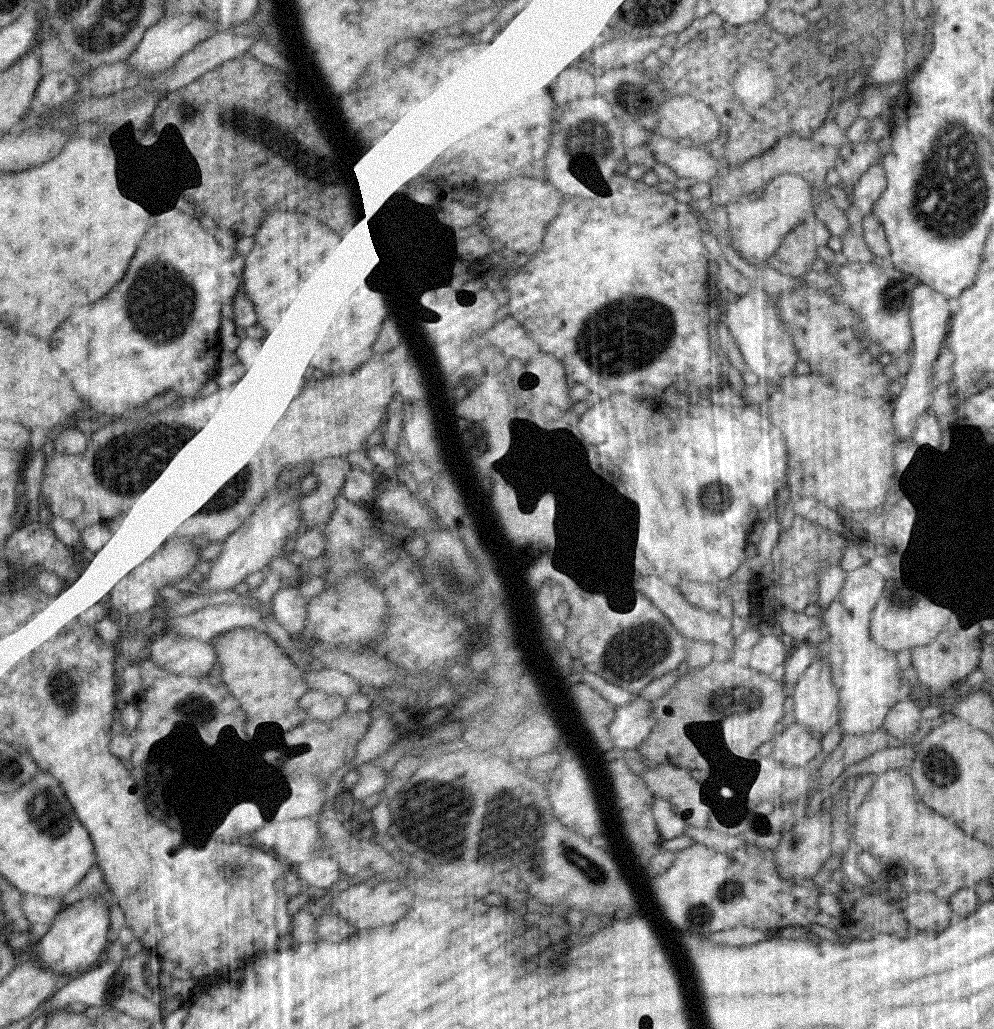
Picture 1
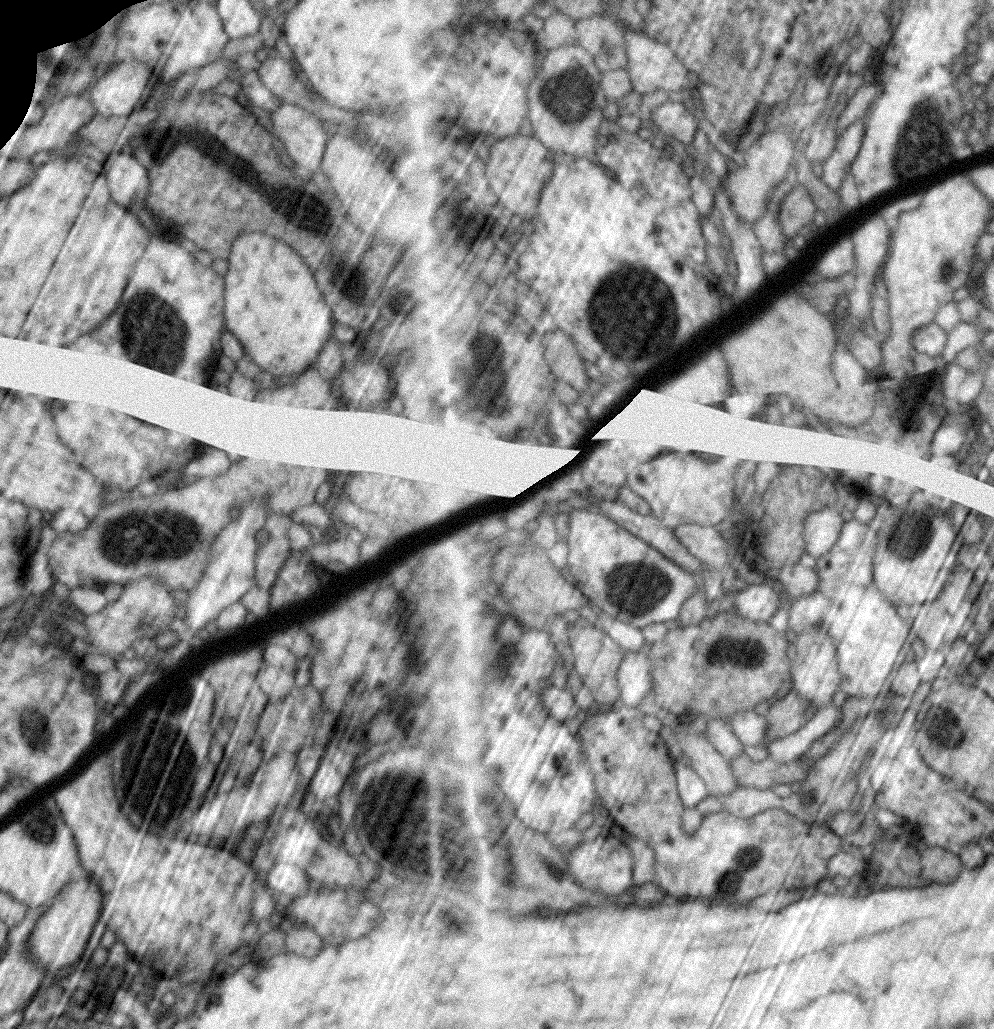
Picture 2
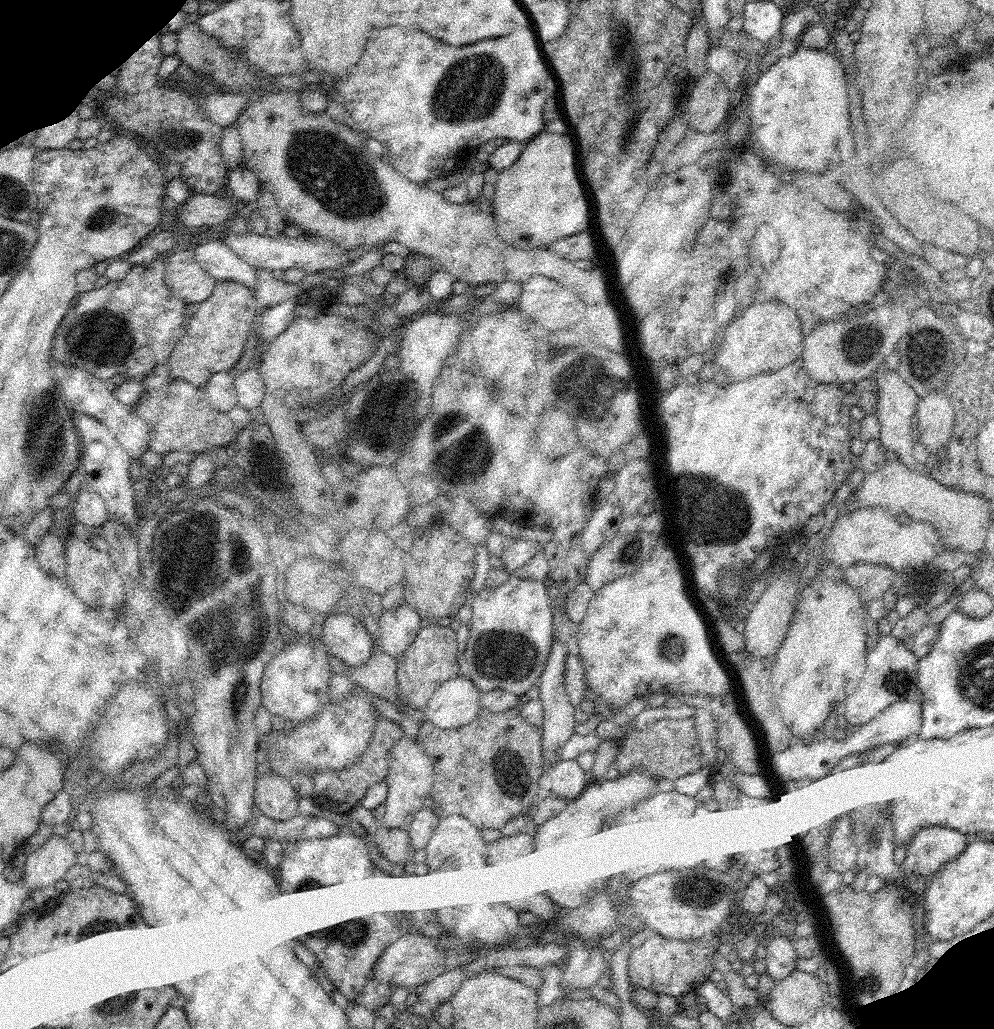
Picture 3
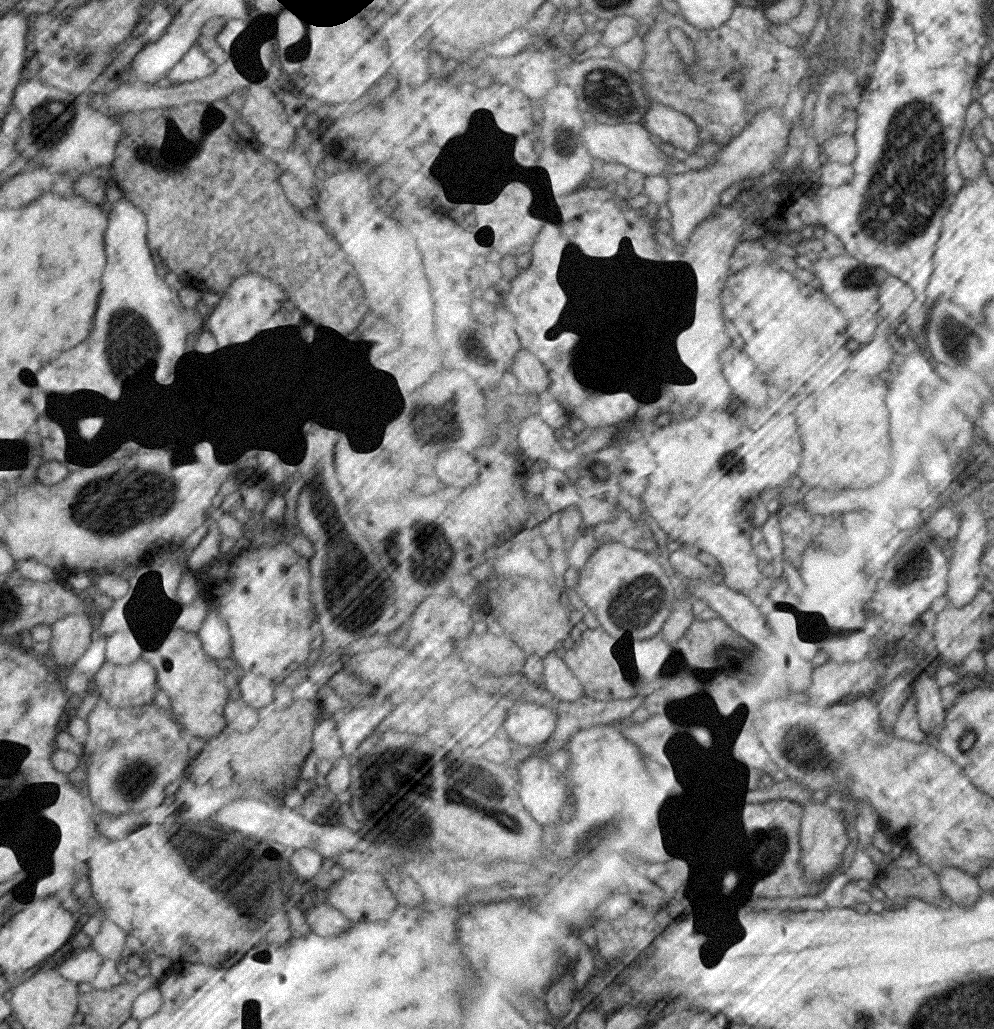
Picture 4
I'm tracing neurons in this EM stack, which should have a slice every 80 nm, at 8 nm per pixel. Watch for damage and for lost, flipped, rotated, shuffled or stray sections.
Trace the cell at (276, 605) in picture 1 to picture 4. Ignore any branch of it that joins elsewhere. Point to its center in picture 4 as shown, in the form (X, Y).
(215, 638)

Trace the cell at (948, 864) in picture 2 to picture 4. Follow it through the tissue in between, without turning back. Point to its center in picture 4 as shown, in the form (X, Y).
(958, 886)

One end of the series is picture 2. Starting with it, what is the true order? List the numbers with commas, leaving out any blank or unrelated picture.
2, 1, 3, 4

